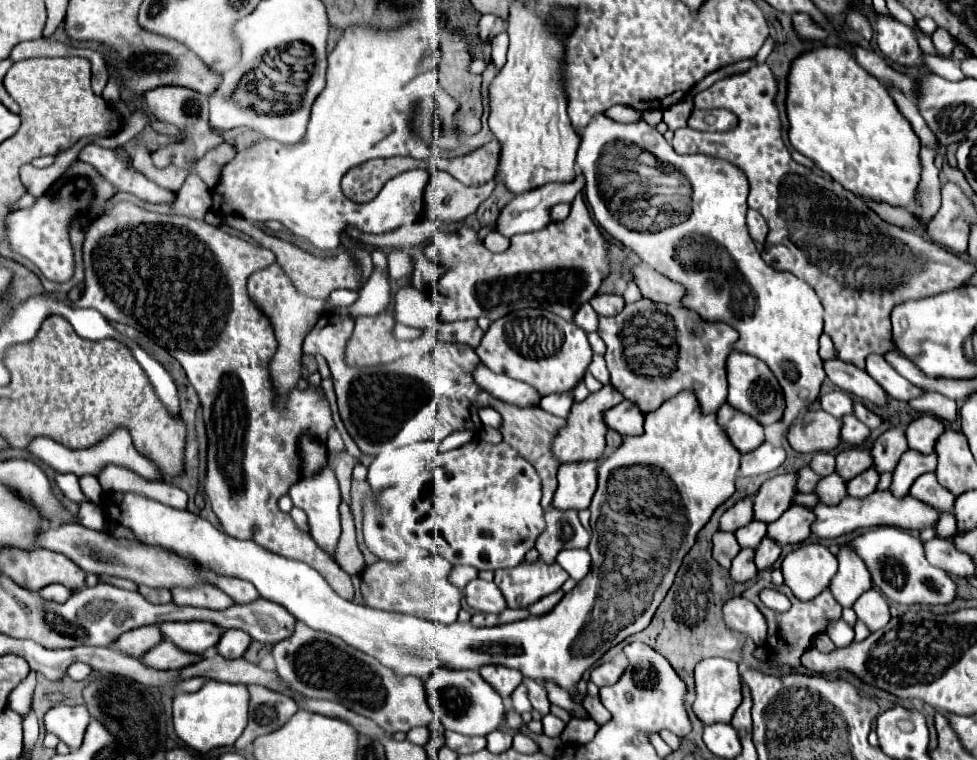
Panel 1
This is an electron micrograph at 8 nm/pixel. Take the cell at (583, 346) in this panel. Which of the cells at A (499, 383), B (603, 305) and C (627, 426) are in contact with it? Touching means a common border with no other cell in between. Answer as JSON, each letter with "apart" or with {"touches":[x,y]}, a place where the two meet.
{"A":{"touches":[512,378]},"B":"apart","C":"apart"}

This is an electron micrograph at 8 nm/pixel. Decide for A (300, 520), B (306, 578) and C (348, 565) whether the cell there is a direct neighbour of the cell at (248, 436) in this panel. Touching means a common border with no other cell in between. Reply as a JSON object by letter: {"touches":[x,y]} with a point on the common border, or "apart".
{"A":{"touches":[297,525]},"B":{"touches":[290,558]},"C":{"touches":[340,567]}}

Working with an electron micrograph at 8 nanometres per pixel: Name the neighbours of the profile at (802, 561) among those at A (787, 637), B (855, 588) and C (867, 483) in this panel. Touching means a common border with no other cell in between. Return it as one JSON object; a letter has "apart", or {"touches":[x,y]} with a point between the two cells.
{"A":{"touches":[799,598]},"B":{"touches":[836,571]},"C":"apart"}

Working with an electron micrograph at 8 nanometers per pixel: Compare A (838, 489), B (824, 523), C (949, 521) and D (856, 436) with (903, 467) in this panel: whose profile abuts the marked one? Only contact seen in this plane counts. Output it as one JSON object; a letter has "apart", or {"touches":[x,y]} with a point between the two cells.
{"A":"apart","B":{"touches":[896,495]},"C":"apart","D":"apart"}

